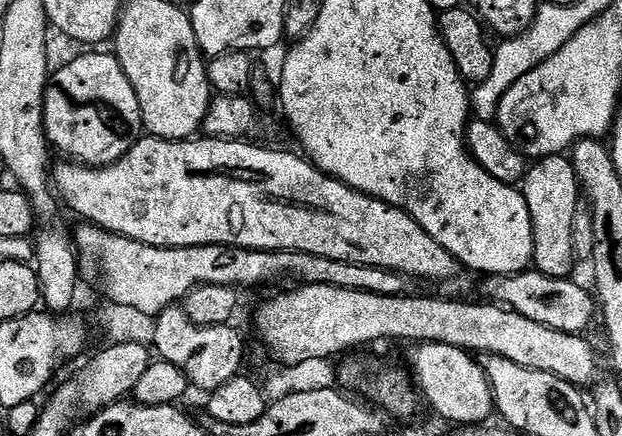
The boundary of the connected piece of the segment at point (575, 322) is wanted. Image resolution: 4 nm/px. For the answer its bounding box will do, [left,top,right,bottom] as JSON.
[495,268,596,335]

